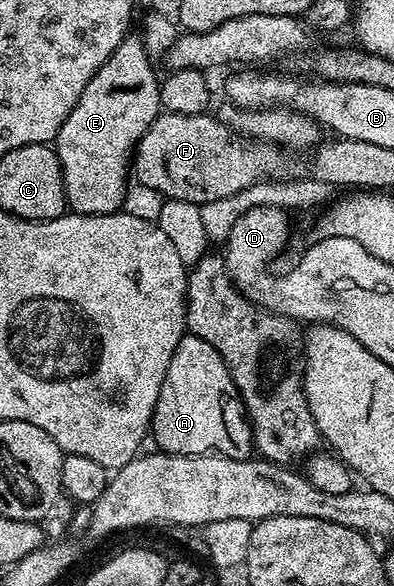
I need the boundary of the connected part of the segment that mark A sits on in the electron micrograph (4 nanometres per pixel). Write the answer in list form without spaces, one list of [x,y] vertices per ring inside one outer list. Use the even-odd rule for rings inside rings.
[[[189,333],[182,336],[172,361],[168,361],[168,373],[164,373],[164,385],[160,385],[160,397],[150,418],[149,434],[159,452],[168,455],[208,455],[217,453],[229,459],[248,459],[254,451],[254,435],[250,432],[250,419],[246,407],[238,396],[236,385],[224,365],[224,357],[200,337]]]

